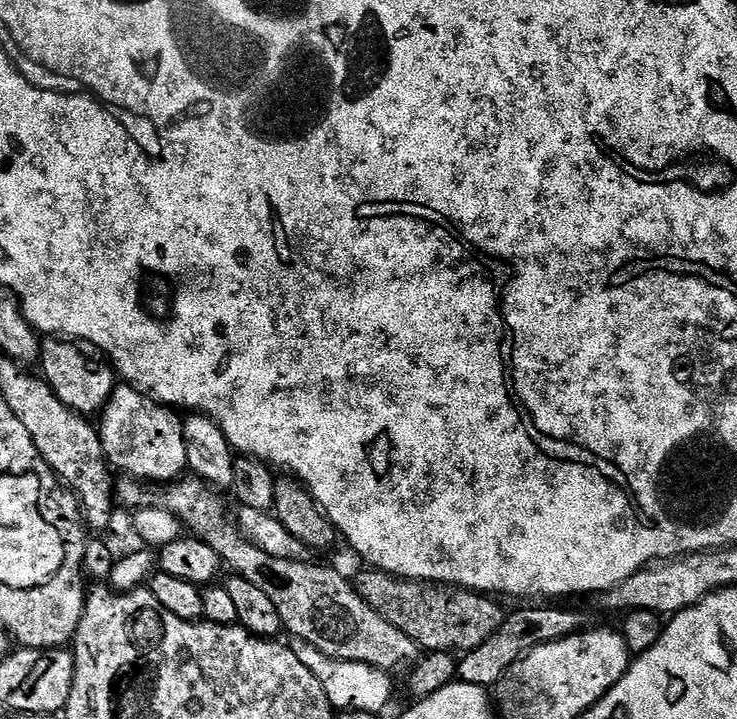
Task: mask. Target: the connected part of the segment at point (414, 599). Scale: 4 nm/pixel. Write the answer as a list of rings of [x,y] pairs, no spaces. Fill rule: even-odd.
[[[364,571],[368,572],[354,580],[357,594],[378,614],[382,614],[390,626],[398,626],[398,630],[402,630],[402,634],[406,634],[406,638],[413,640],[417,648],[425,653],[463,654],[474,650],[482,646],[486,638],[493,636],[504,621],[505,609],[500,609],[491,595],[443,584],[404,580],[388,572]]]

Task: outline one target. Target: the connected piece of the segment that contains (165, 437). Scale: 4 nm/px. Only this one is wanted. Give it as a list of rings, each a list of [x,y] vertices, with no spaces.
[[[117,383],[116,389],[110,394],[103,412],[98,416],[98,431],[102,450],[106,454],[109,465],[113,469],[121,468],[125,477],[141,482],[155,482],[167,485],[169,482],[179,480],[189,471],[186,458],[186,438],[184,437],[184,420],[179,411],[173,410],[159,400],[149,398],[139,388],[130,384]]]

